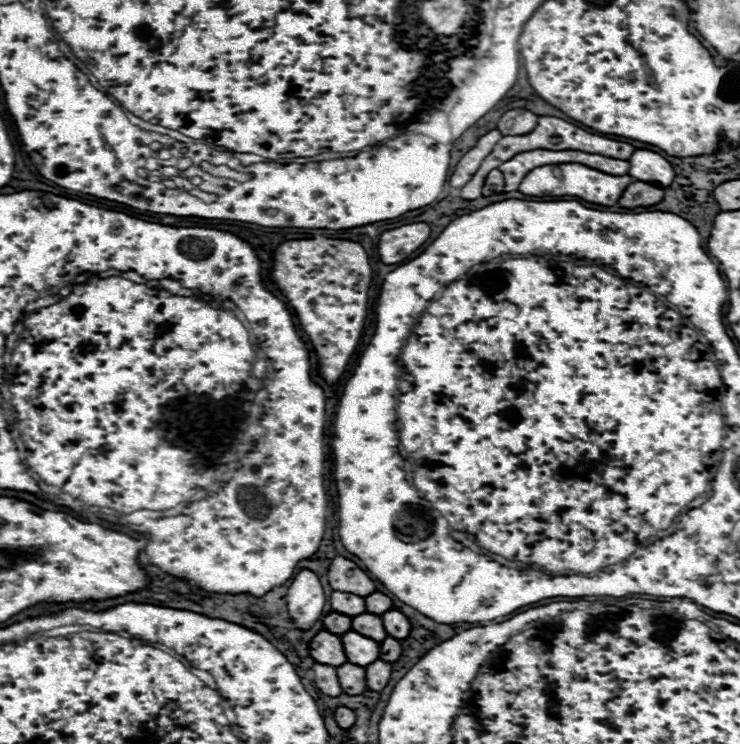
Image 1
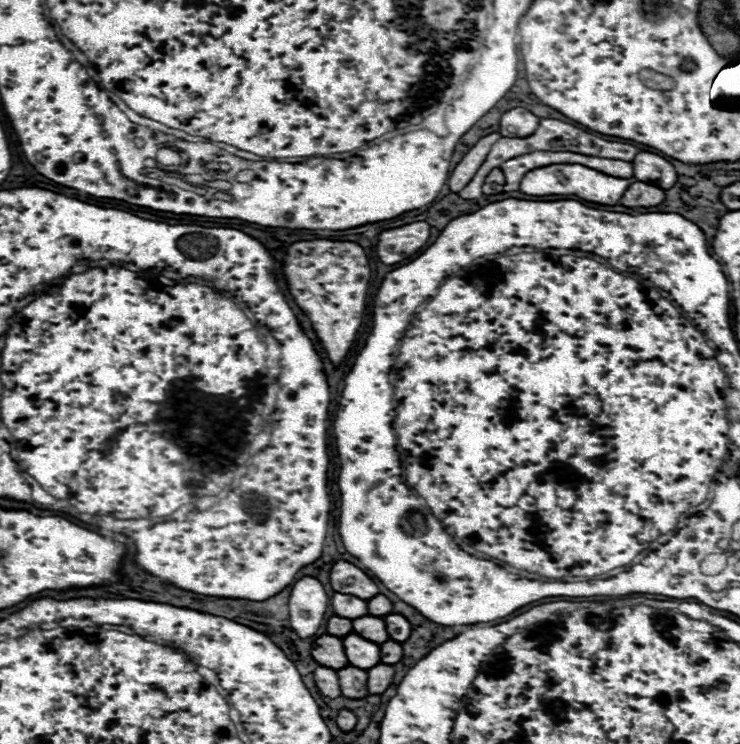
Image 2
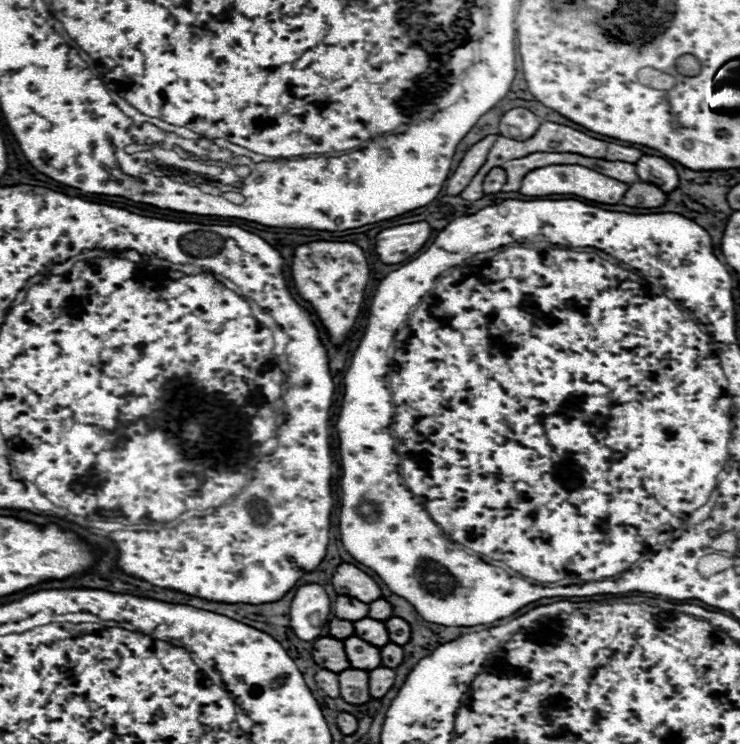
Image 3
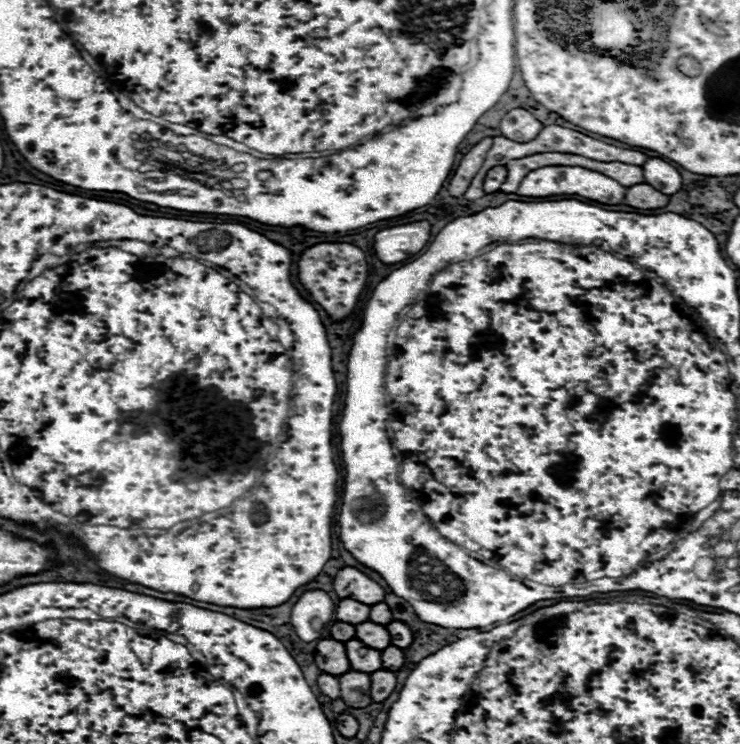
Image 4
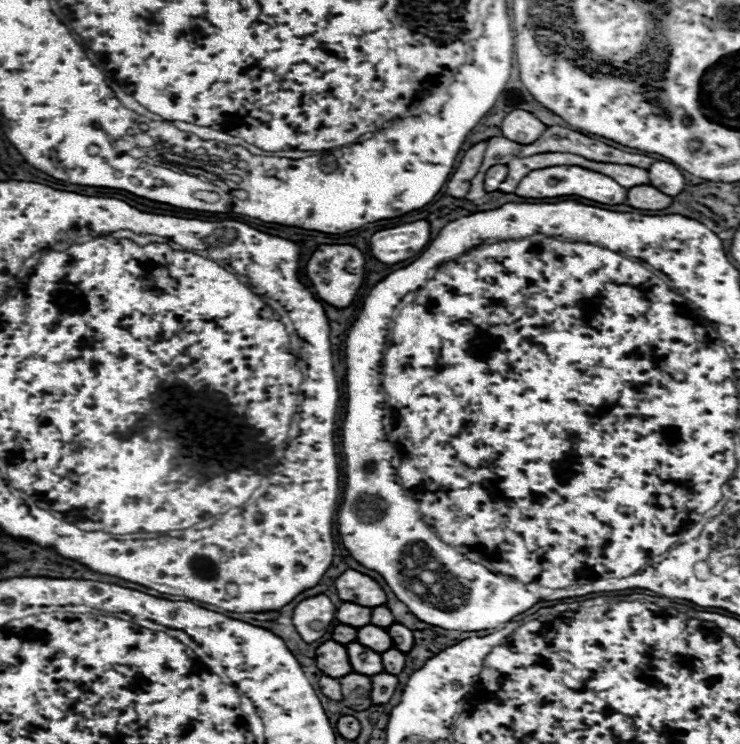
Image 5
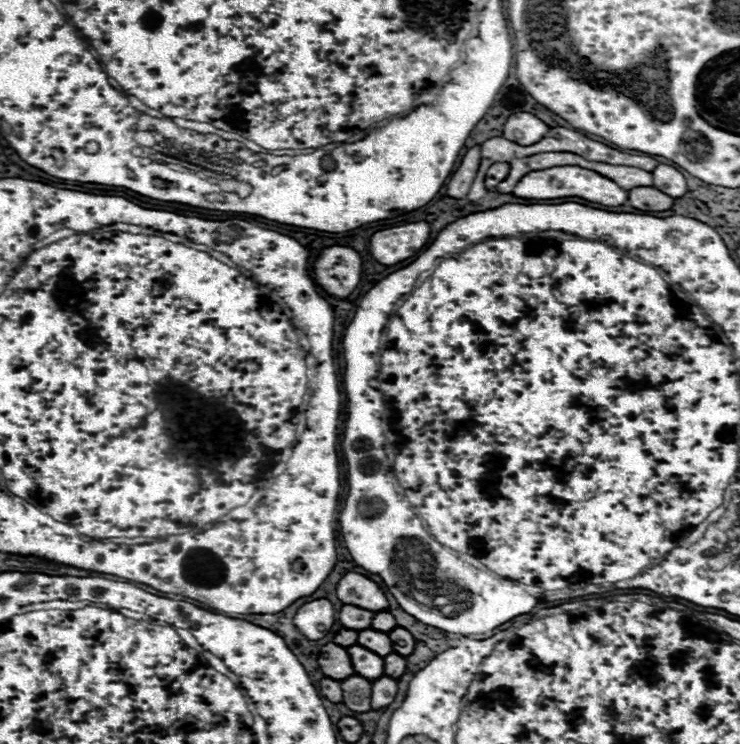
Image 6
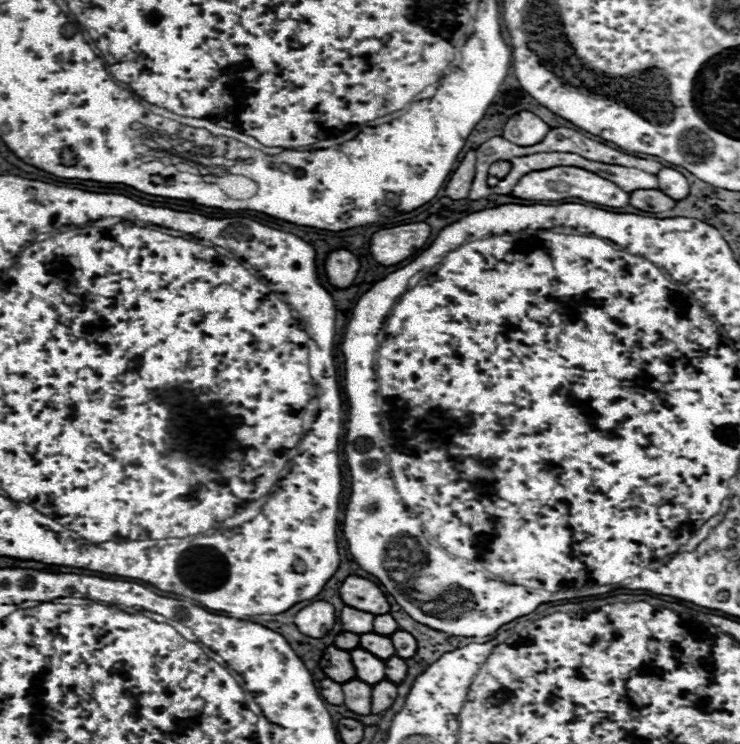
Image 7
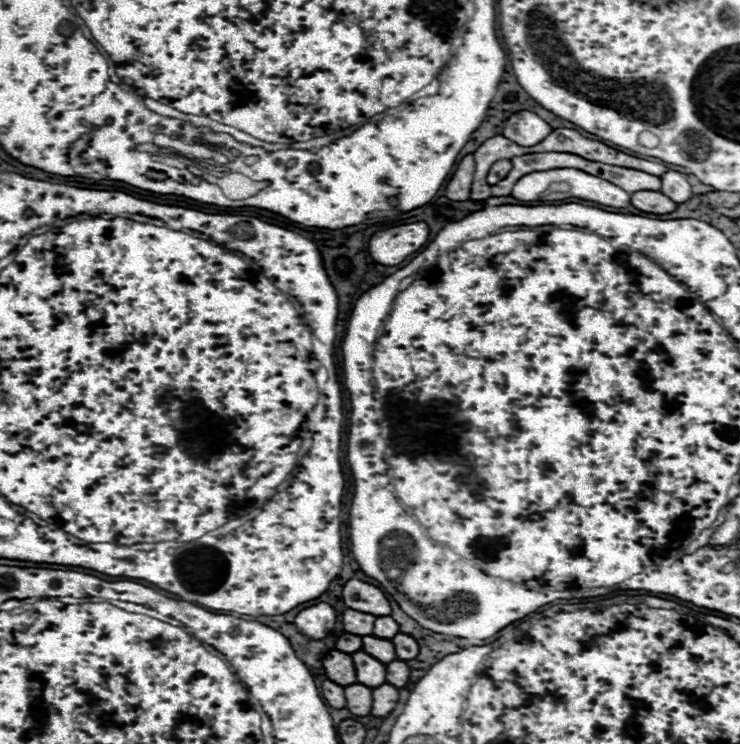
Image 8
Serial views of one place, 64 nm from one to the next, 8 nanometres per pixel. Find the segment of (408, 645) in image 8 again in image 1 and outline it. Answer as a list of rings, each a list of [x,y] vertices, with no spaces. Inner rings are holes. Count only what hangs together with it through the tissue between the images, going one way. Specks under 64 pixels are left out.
[[[398,610],[384,612],[382,620],[384,620],[384,628],[386,628],[390,638],[402,640],[402,638],[406,638],[410,634],[410,622],[402,612],[398,612]]]

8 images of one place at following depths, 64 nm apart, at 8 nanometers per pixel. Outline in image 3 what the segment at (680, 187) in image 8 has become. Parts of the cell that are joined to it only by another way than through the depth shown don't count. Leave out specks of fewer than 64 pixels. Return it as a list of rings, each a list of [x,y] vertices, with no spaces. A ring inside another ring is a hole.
[[[642,156],[636,162],[636,172],[640,180],[648,180],[648,184],[654,184],[658,180],[660,190],[666,194],[670,194],[680,184],[676,168],[658,156]]]

